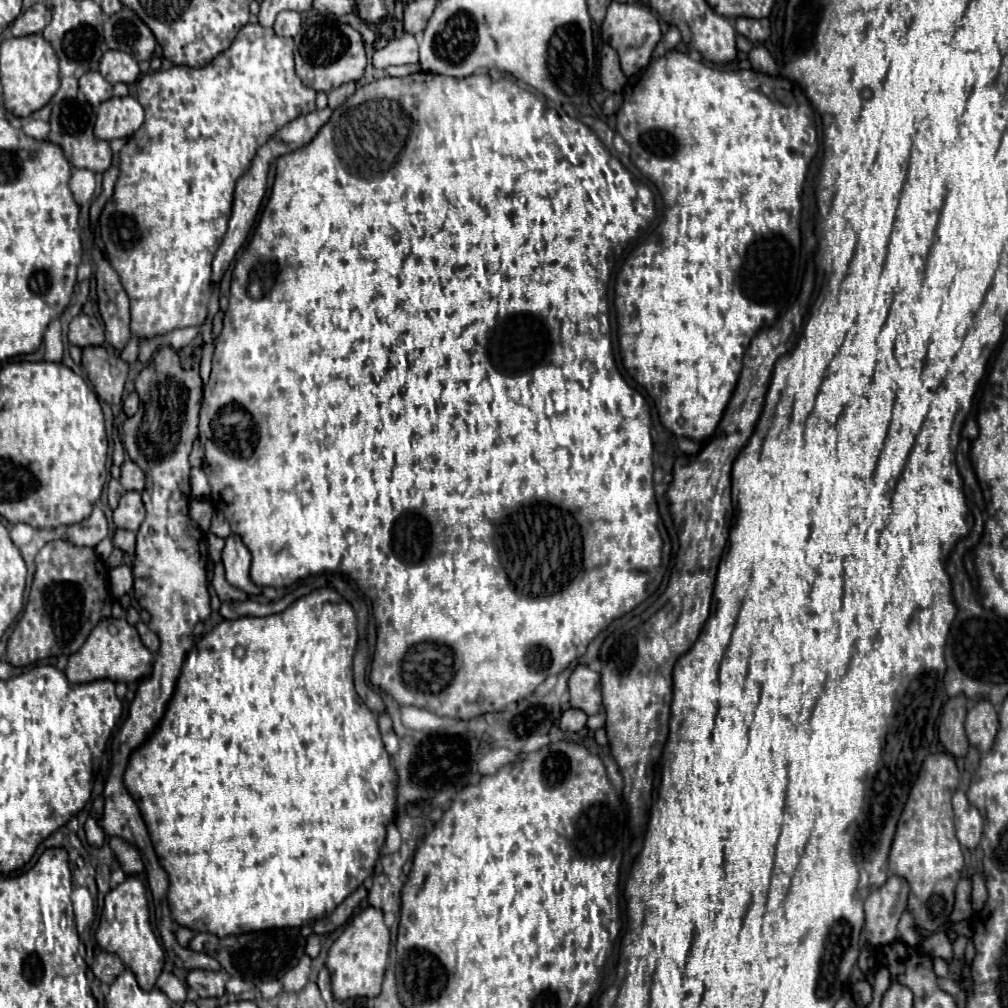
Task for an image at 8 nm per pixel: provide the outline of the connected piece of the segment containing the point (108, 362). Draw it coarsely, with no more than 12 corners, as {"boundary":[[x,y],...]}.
{"boundary":[[105,346],[83,350],[87,376],[101,400],[121,404],[127,362]]}

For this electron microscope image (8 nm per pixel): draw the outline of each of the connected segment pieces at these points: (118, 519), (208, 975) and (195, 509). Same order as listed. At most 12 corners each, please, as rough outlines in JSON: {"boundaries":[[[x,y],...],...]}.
{"boundaries":[[[125,492],[115,526],[137,532],[145,520],[141,494]],[[191,970],[189,988],[201,998],[225,994],[229,974]],[[191,500],[191,518],[209,532],[215,512],[207,500]]]}

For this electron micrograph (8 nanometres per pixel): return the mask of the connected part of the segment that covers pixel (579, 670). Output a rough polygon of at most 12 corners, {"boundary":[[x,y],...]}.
{"boundary":[[577,666],[569,676],[571,706],[601,710],[599,674]]}

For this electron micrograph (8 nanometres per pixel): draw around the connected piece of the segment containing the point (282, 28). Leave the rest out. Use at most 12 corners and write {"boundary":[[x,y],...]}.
{"boundary":[[285,10],[277,14],[277,36],[297,36],[301,16]]}

